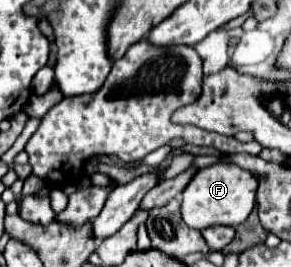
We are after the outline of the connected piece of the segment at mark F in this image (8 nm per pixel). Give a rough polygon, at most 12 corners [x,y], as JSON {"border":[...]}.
{"border":[[220,161],[180,195],[192,229],[240,225],[254,209],[256,177]]}

